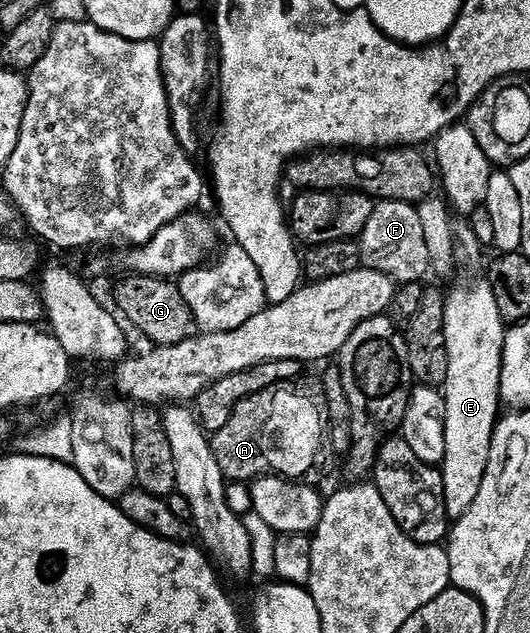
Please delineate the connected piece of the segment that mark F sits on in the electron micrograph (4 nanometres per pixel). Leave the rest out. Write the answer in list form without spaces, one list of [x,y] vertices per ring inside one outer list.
[[[378,201],[371,212],[371,220],[367,220],[367,228],[363,228],[360,236],[361,265],[375,272],[385,273],[397,284],[420,282],[425,273],[430,273],[431,263],[427,252],[427,236],[423,234],[423,224],[419,220],[417,206],[408,202]]]

